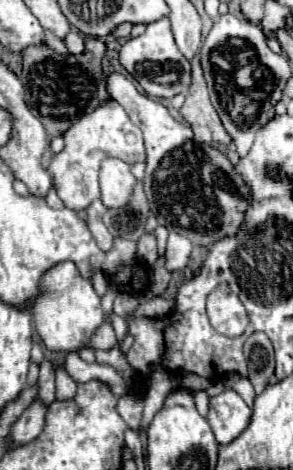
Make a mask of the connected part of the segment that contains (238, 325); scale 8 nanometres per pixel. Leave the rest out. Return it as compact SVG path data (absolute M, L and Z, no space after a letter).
M219 284L207 298L207 315L211 320L211 326L229 336L241 336L247 328L247 312L243 304L237 300L237 296L229 290L227 284Z

